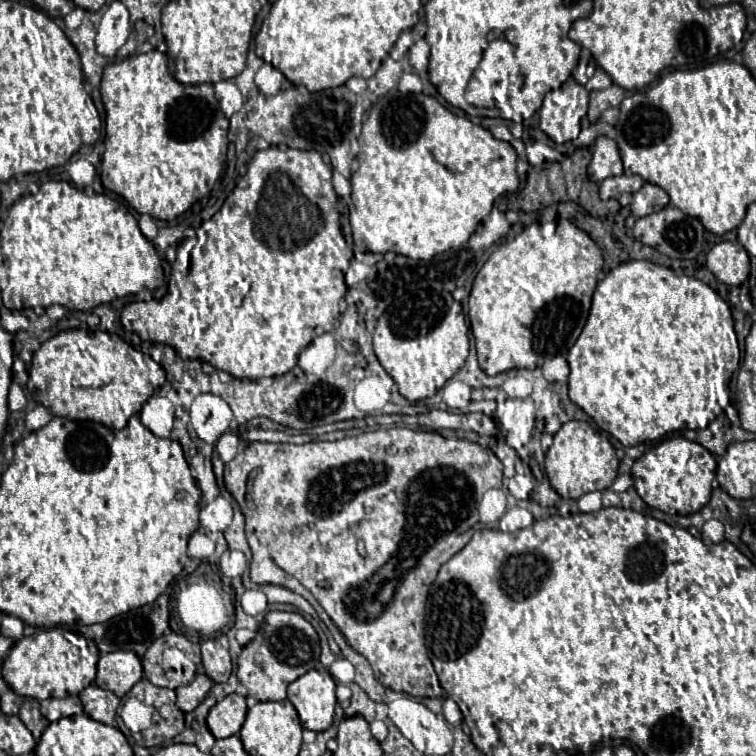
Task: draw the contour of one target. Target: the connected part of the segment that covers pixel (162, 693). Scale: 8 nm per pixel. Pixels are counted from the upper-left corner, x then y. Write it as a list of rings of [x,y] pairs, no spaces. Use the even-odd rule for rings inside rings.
[[[140,680],[132,688],[132,692],[142,702],[152,704],[156,708],[150,728],[142,730],[140,734],[134,734],[136,744],[146,746],[146,748],[154,748],[154,746],[160,746],[168,738],[174,738],[176,734],[180,734],[184,730],[184,714],[176,706],[174,690],[156,688],[148,680]]]

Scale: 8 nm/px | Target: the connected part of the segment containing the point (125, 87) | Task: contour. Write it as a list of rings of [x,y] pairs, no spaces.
[[[152,50],[108,64],[100,92],[106,111],[106,152],[102,156],[100,176],[106,190],[122,196],[136,212],[168,222],[184,214],[196,200],[210,194],[226,161],[229,127],[229,120],[220,112],[220,104],[214,98],[212,84],[198,84],[198,92],[196,86],[186,90],[186,86],[176,82],[170,74],[166,54]]]

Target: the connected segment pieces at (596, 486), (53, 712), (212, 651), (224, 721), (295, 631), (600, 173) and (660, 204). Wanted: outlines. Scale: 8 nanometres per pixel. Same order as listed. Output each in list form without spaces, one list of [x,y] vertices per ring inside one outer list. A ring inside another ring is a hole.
[[[566,422],[558,434],[554,436],[554,444],[546,452],[546,474],[550,478],[552,488],[564,500],[578,500],[582,494],[594,490],[606,490],[618,476],[618,458],[608,442],[598,430],[594,430],[588,422]]]
[[[68,696],[68,698],[50,698],[50,700],[42,700],[40,702],[42,714],[54,722],[60,720],[64,716],[74,716],[74,714],[82,714],[82,704],[78,696]]]
[[[214,638],[200,642],[200,648],[202,648],[202,666],[204,666],[206,674],[214,682],[226,682],[232,672],[232,662],[230,662],[228,650],[222,648],[220,642]]]
[[[228,694],[208,712],[208,728],[214,738],[228,738],[236,734],[246,718],[246,698],[240,694]]]
[[[268,612],[258,628],[258,636],[248,642],[238,656],[236,676],[256,700],[284,700],[288,684],[308,672],[308,668],[314,668],[318,658],[320,642],[310,622],[296,612]]]
[[[608,136],[596,138],[592,162],[588,166],[587,173],[590,180],[594,180],[594,182],[602,182],[610,176],[622,174],[620,152],[618,152],[618,146],[612,138],[608,138]]]
[[[644,182],[644,186],[634,194],[630,208],[632,208],[632,214],[636,218],[642,218],[642,216],[648,216],[652,212],[658,212],[660,208],[664,208],[668,204],[670,204],[670,198],[660,186]]]

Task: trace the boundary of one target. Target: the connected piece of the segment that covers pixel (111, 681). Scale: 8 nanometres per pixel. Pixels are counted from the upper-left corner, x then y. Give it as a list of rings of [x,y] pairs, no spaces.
[[[116,650],[100,656],[96,686],[108,688],[118,698],[124,698],[126,692],[142,678],[142,662],[130,650]]]

